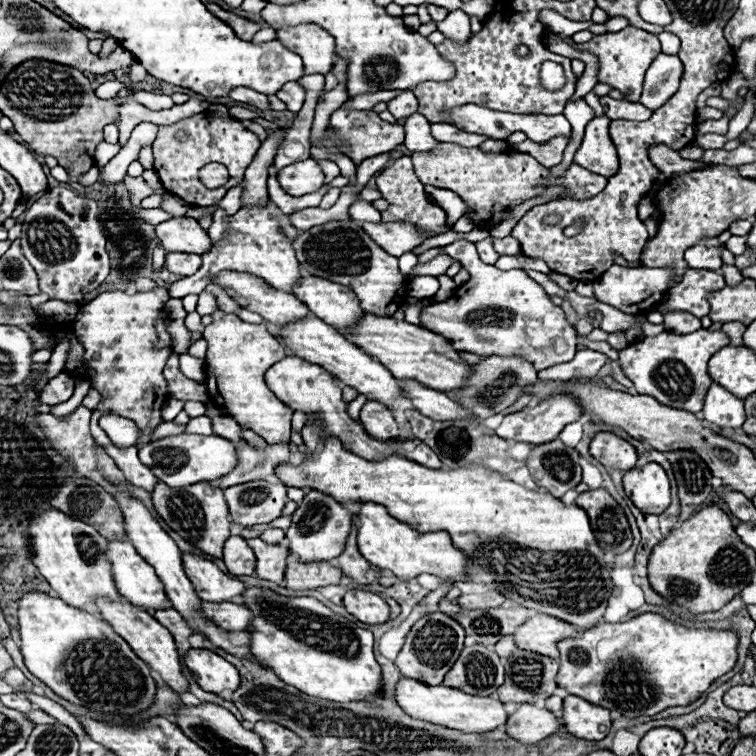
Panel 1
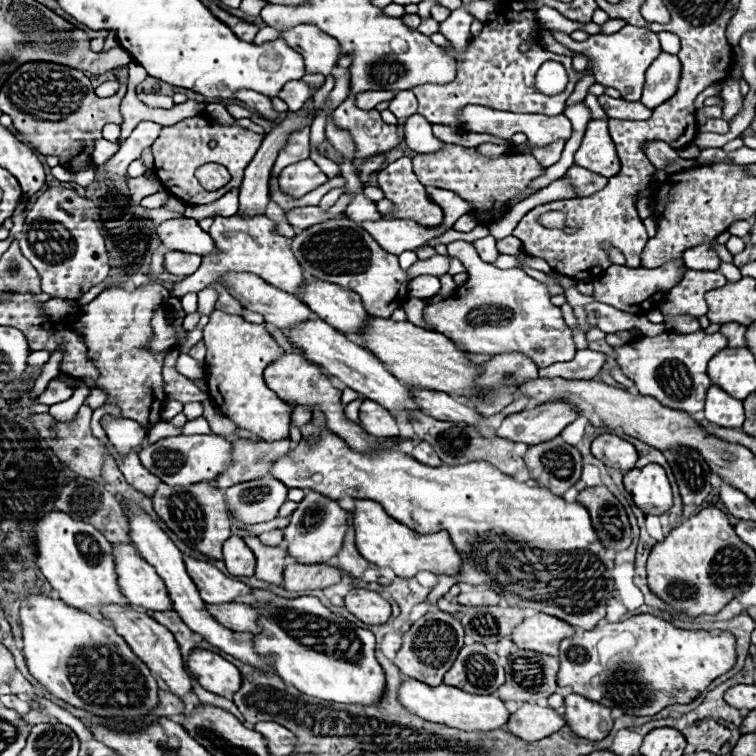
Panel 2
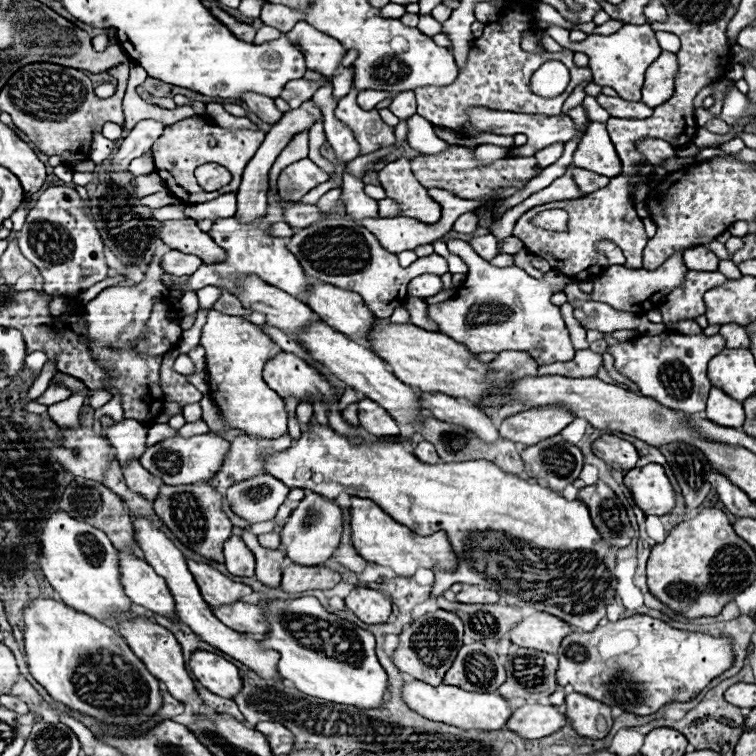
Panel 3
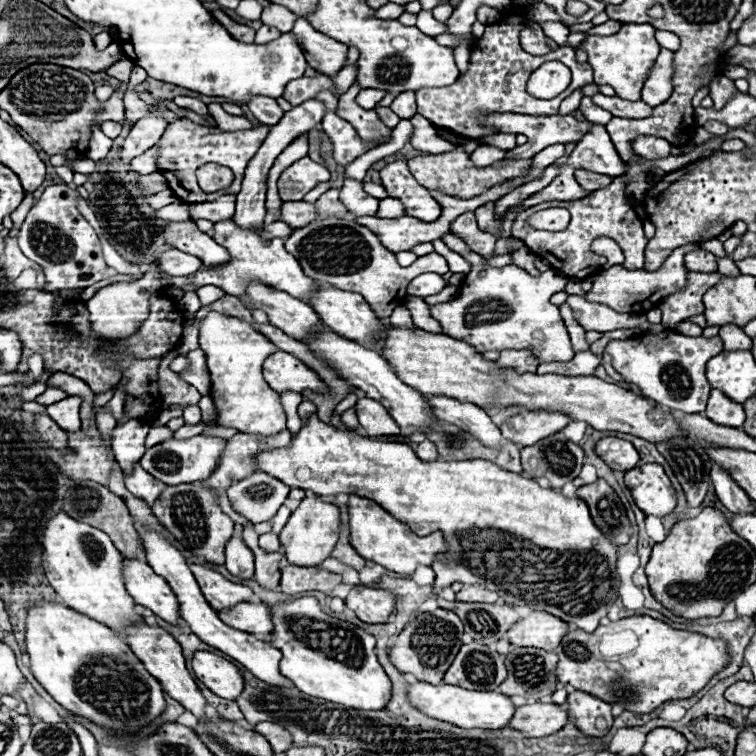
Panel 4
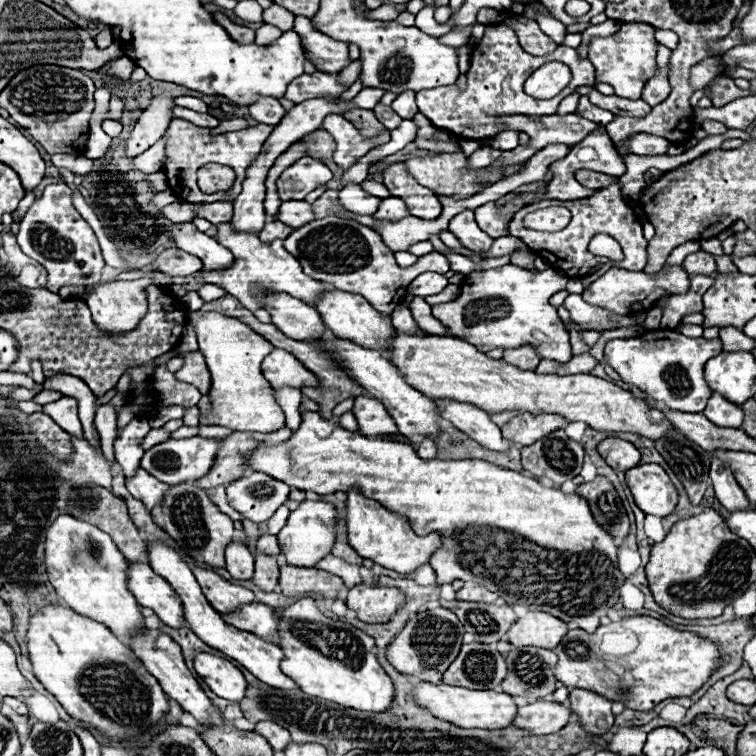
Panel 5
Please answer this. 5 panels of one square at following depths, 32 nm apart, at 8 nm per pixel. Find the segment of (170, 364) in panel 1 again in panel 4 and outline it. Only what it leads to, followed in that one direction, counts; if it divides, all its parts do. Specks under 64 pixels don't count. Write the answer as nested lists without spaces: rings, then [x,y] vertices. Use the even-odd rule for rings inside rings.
[[[162,360],[160,368],[158,368],[158,390],[160,390],[160,398],[162,404],[178,404],[178,406],[192,406],[198,404],[198,400],[202,398],[202,394],[188,382],[184,382],[176,372],[172,372],[168,368],[170,360]]]

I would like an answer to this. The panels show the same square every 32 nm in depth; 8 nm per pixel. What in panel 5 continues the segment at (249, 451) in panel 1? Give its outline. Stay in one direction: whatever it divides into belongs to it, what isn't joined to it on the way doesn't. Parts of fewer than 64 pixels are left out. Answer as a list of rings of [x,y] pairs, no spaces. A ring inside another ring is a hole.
[[[282,426],[280,430],[270,432],[270,434],[232,432],[230,436],[220,440],[222,446],[218,448],[218,454],[214,458],[214,466],[210,468],[210,472],[204,478],[196,480],[196,484],[204,490],[210,490],[216,486],[226,486],[226,484],[246,476],[250,470],[248,470],[248,466],[244,466],[242,454],[246,454],[248,450],[258,446],[258,442],[284,442],[290,434],[292,434],[292,430],[288,426]]]

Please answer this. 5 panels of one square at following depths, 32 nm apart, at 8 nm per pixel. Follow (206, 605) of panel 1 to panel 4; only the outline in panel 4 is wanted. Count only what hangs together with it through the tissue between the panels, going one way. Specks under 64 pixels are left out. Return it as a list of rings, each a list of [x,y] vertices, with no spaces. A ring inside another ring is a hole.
[[[244,602],[242,606],[234,606],[234,610],[218,610],[218,616],[236,630],[250,632],[264,640],[272,638],[274,622],[270,616],[270,608],[266,604]]]

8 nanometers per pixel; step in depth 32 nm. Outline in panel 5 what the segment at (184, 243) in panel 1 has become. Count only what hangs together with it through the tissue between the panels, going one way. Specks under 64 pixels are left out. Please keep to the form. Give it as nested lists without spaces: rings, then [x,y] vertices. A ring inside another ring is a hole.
[[[192,222],[188,224],[176,224],[170,230],[170,238],[176,242],[180,250],[186,250],[188,254],[194,254],[202,260],[204,270],[226,270],[234,264],[234,256],[228,248],[218,244],[212,236],[206,236],[204,232],[198,232]]]

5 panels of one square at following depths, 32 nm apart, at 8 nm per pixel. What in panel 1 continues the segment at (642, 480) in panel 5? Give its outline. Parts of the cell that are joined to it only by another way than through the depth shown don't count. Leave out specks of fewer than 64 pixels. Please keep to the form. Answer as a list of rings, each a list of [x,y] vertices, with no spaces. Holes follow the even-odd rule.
[[[660,464],[632,468],[622,478],[624,492],[644,514],[662,514],[670,506],[670,482]]]

